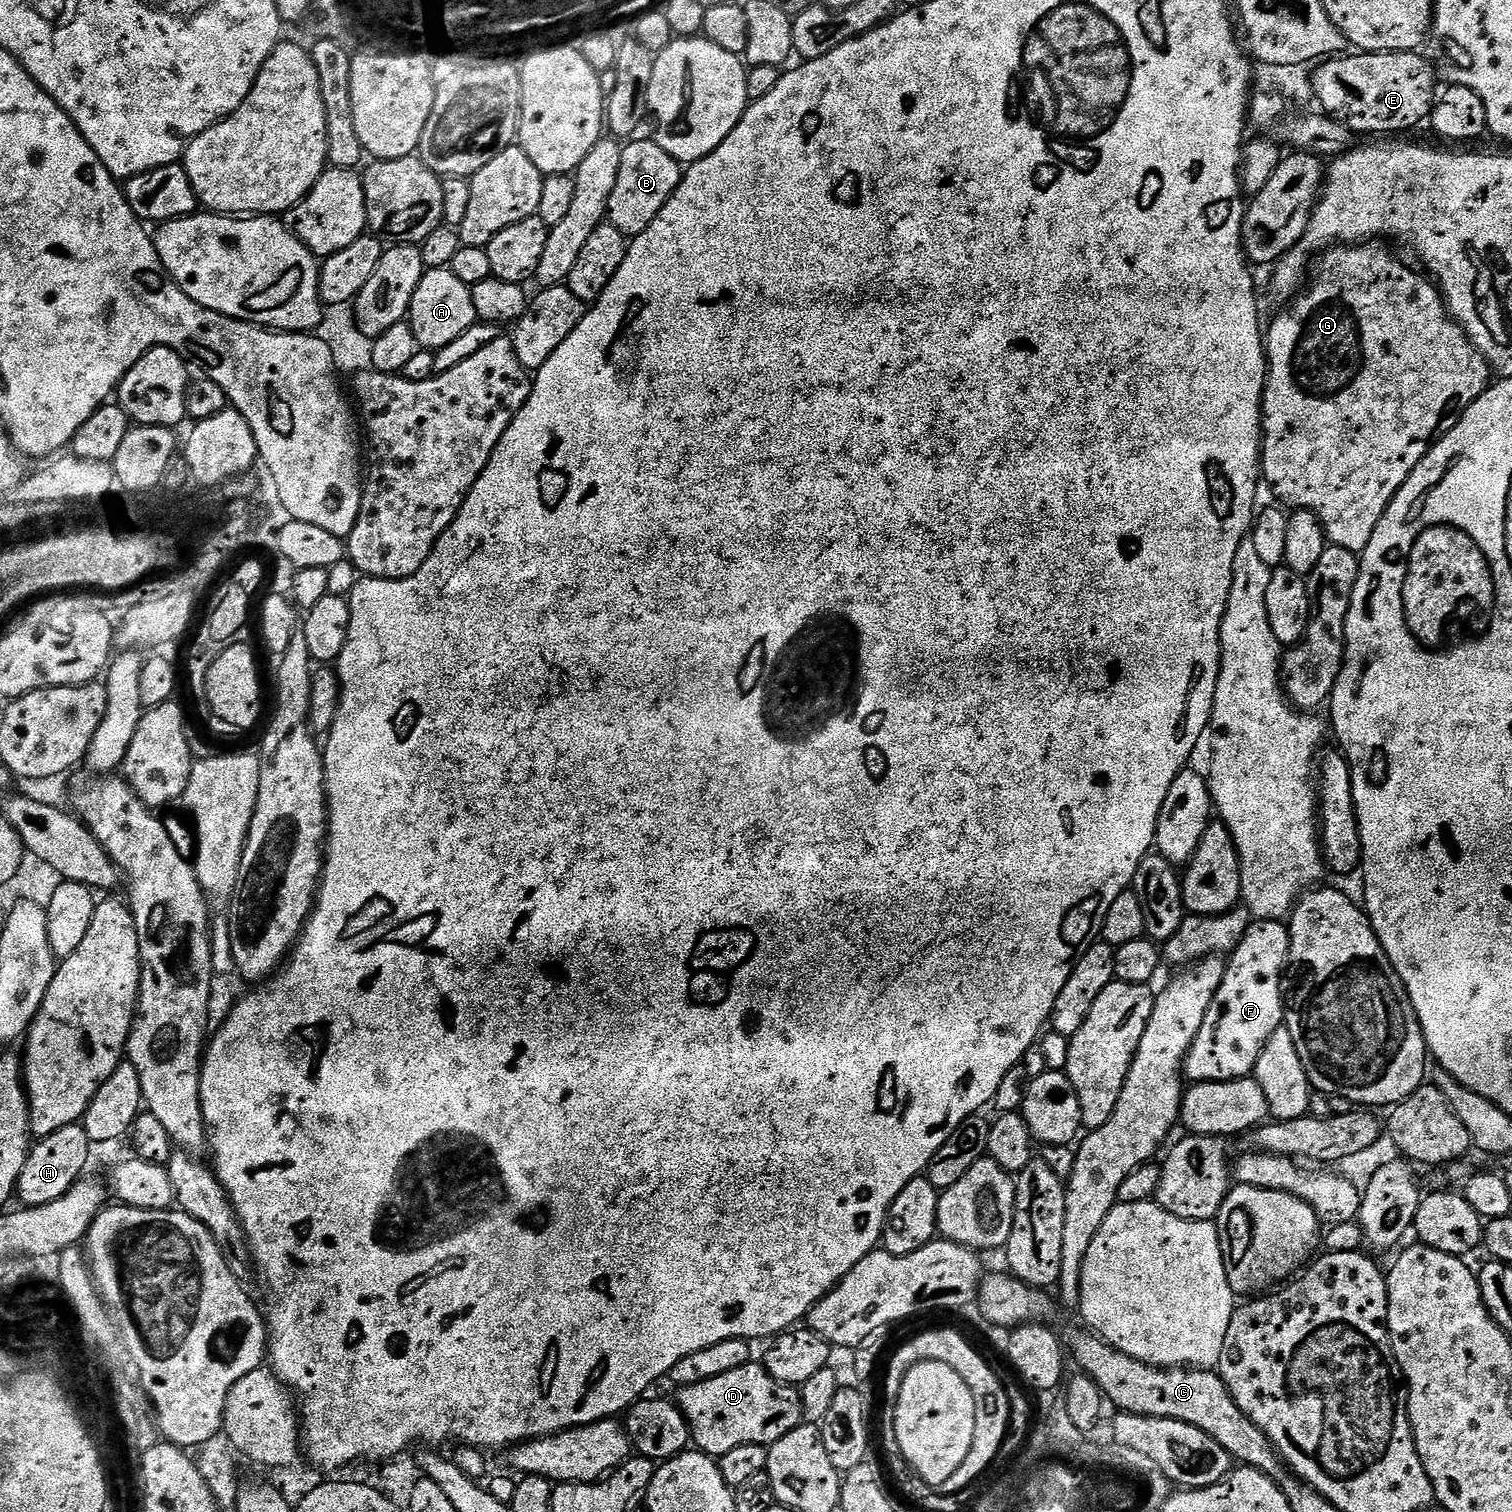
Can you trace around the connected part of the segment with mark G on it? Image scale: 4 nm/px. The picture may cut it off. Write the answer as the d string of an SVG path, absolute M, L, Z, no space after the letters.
M1361 242L1351 246L1333 246L1315 261L1310 283L1291 301L1285 312L1280 312L1266 328L1268 353L1268 381L1264 384L1264 419L1262 421L1262 480L1272 487L1281 505L1292 510L1313 512L1322 522L1329 545L1337 544L1346 550L1362 554L1374 534L1374 526L1386 514L1394 494L1404 485L1406 478L1422 462L1422 458L1438 437L1445 436L1460 420L1471 404L1490 387L1490 365L1484 355L1472 344L1463 328L1452 319L1444 303L1444 294L1423 271L1415 272L1380 242Z

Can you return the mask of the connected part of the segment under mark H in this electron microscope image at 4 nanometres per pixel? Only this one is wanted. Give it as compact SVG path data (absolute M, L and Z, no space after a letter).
M83 1123L62 1126L62 1130L54 1130L54 1134L37 1139L31 1145L26 1166L16 1183L15 1195L20 1196L20 1204L37 1208L43 1204L62 1198L76 1185L76 1181L85 1175L84 1167L92 1156L94 1145L86 1134Z

